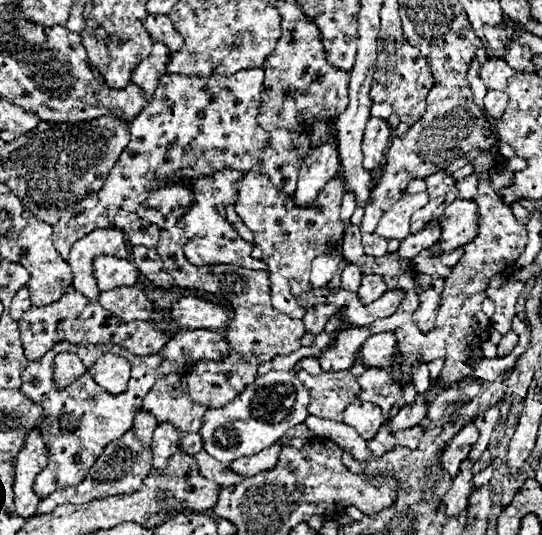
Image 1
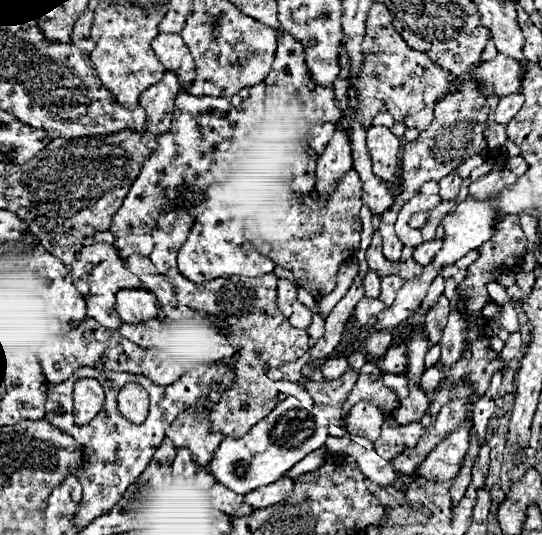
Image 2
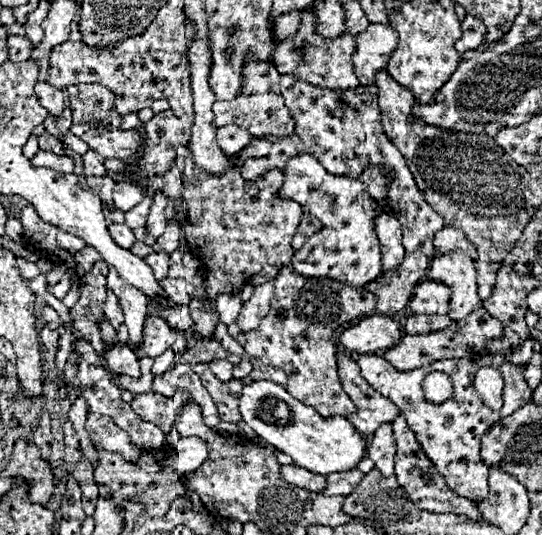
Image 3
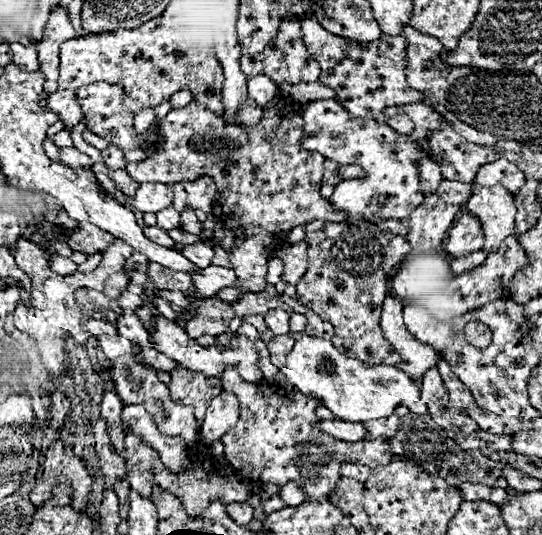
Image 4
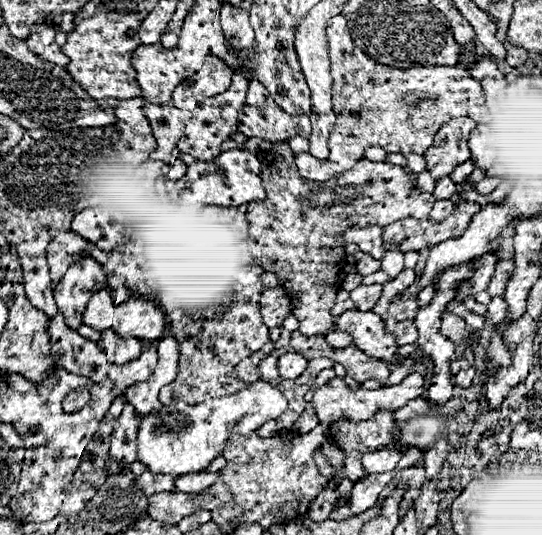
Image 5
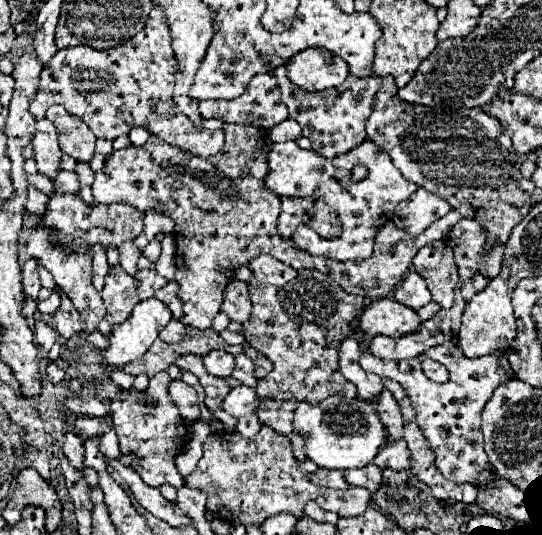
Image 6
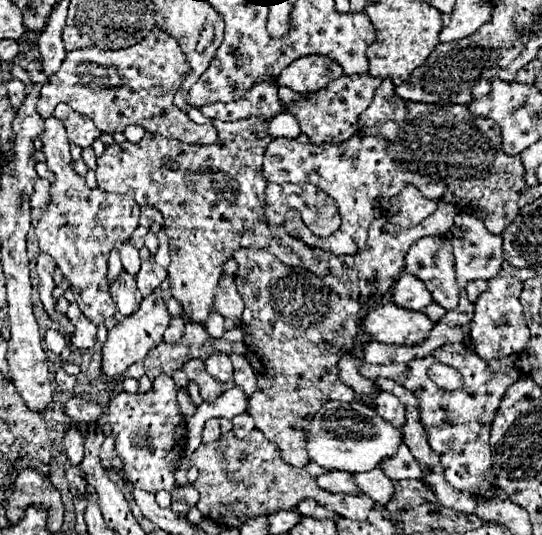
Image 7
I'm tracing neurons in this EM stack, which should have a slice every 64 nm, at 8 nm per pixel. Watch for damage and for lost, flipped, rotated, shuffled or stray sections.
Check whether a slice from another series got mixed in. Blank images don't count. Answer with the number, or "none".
none

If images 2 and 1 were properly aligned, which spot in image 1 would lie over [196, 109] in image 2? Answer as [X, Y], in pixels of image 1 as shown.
[185, 89]

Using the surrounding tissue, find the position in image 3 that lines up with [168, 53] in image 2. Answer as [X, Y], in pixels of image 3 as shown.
[382, 45]

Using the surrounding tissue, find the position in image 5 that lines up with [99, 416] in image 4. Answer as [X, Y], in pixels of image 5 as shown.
[448, 454]

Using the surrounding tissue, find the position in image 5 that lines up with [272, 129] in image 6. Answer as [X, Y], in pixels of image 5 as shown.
[252, 140]

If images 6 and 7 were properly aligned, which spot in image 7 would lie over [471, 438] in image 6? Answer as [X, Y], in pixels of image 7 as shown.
[476, 446]

